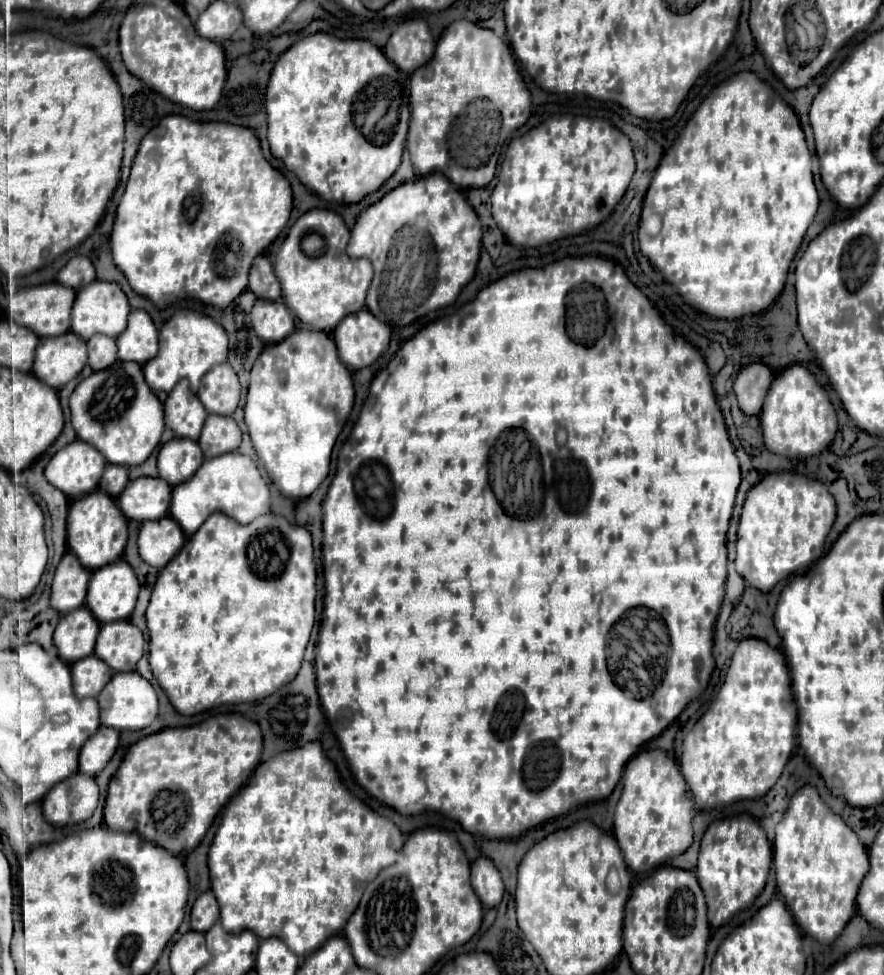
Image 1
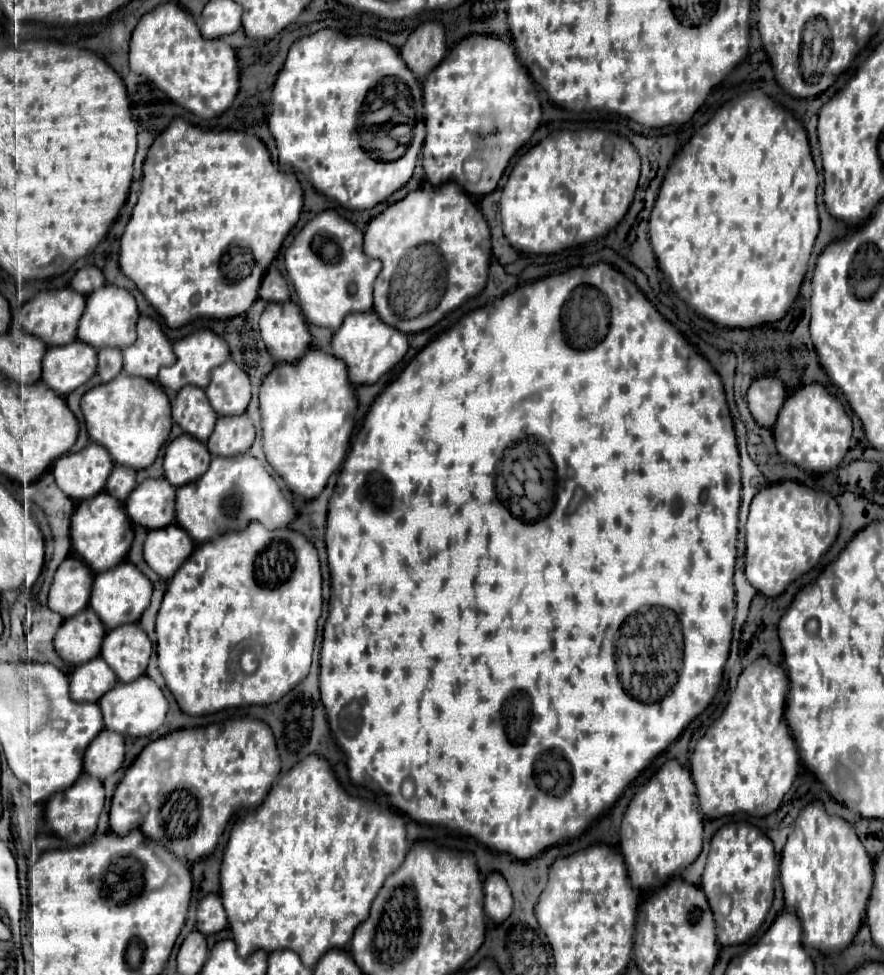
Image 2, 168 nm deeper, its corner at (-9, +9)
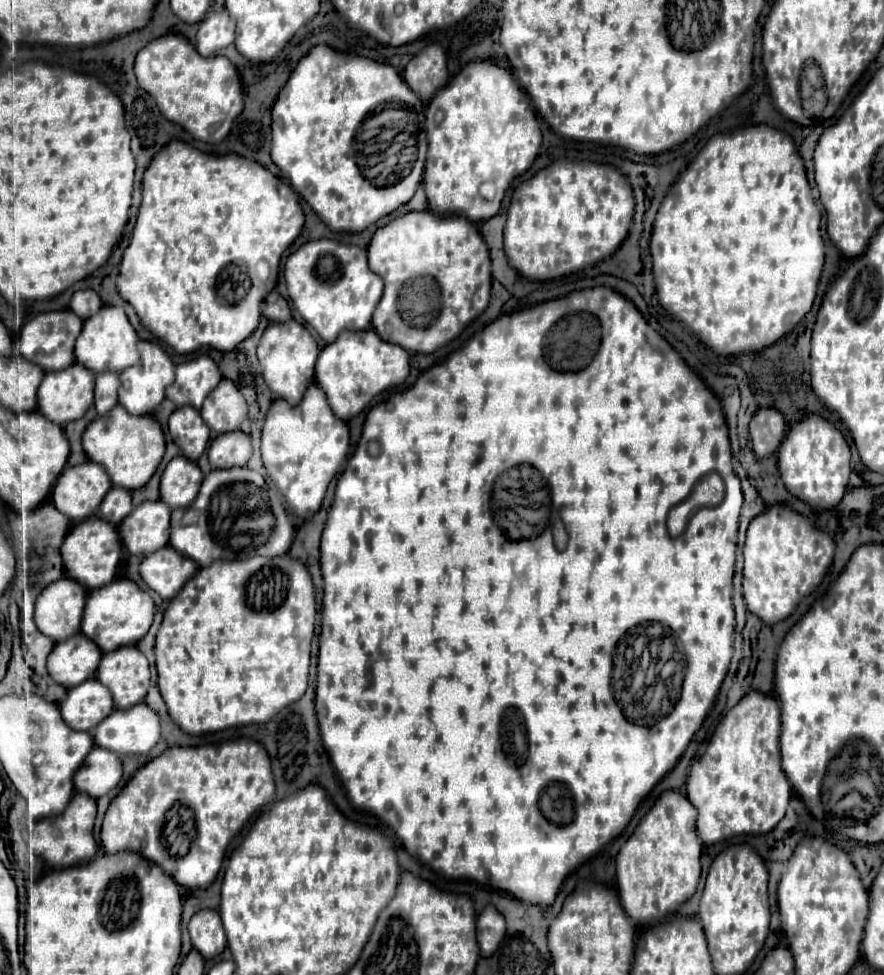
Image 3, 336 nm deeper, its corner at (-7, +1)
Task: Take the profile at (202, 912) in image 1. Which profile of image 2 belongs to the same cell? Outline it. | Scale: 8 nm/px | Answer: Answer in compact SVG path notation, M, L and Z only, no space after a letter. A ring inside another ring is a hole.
M207 894L197 908L197 930L203 934L215 934L227 926L227 914L217 894Z

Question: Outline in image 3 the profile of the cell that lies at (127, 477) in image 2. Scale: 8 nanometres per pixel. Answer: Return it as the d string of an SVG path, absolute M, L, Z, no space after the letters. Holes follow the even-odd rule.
M113 486L107 492L107 498L103 498L101 506L99 506L99 518L111 522L113 526L119 526L119 522L131 512L133 504L131 504L131 492Z

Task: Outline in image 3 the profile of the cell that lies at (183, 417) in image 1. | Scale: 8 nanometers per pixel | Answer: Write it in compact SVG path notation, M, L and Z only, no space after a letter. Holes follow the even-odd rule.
M181 406L169 416L169 434L179 446L181 454L191 462L197 462L201 458L211 438L209 426L193 406Z

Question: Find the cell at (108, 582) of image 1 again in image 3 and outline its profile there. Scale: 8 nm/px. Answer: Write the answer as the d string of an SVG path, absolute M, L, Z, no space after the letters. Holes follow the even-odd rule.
M121 578L89 594L81 622L81 632L87 638L91 638L99 646L99 650L107 654L111 650L117 650L119 646L137 644L149 632L153 624L153 614L155 614L155 604L151 596L143 592L135 582Z

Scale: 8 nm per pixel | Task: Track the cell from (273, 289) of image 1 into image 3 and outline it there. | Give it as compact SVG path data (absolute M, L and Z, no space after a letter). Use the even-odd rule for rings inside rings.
M273 290L265 302L261 304L261 310L263 310L263 316L269 320L269 322L287 322L291 320L291 310L289 310L289 304L287 300L277 292Z

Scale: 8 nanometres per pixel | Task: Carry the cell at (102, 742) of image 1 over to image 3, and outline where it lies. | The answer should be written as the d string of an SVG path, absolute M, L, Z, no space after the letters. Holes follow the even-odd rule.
M93 748L75 772L75 790L91 798L101 798L111 792L121 780L121 760L103 748Z

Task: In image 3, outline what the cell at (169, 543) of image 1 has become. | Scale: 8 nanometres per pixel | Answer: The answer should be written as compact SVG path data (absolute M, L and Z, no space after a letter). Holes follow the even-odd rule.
M171 546L149 554L141 562L143 582L155 590L163 600L175 598L187 580L197 572L197 564L175 552Z

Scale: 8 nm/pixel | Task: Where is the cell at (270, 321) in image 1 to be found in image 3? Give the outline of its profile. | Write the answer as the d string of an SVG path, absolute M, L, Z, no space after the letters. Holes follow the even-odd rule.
M295 320L283 324L269 324L259 340L257 358L259 358L263 380L273 392L273 396L287 400L291 406L297 406L307 386L313 382L313 368L315 368L317 354L319 354L319 346L303 324Z

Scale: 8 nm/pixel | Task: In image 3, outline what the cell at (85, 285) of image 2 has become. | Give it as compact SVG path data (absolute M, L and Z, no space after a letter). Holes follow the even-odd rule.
M79 290L79 292L75 292L73 298L71 298L71 304L69 304L71 312L79 314L79 318L83 318L83 320L91 318L91 314L97 314L101 310L101 306L103 306L101 298L93 290Z

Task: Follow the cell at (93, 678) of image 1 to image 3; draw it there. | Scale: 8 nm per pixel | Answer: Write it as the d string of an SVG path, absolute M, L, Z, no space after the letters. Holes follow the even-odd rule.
M95 678L71 688L59 704L61 716L73 730L91 732L113 710L111 692Z

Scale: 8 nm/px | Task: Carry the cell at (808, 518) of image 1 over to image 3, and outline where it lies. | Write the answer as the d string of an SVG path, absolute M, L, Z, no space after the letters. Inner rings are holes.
M771 506L751 520L743 548L743 598L751 614L773 626L785 620L795 606L809 596L833 562L835 544L829 534L813 528L805 516L787 506Z

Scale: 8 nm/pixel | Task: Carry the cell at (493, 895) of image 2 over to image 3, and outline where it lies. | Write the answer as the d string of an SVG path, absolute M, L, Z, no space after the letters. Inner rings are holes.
M487 906L477 918L477 938L479 938L481 956L489 958L501 944L503 934L505 934L503 916L497 912L495 906Z

